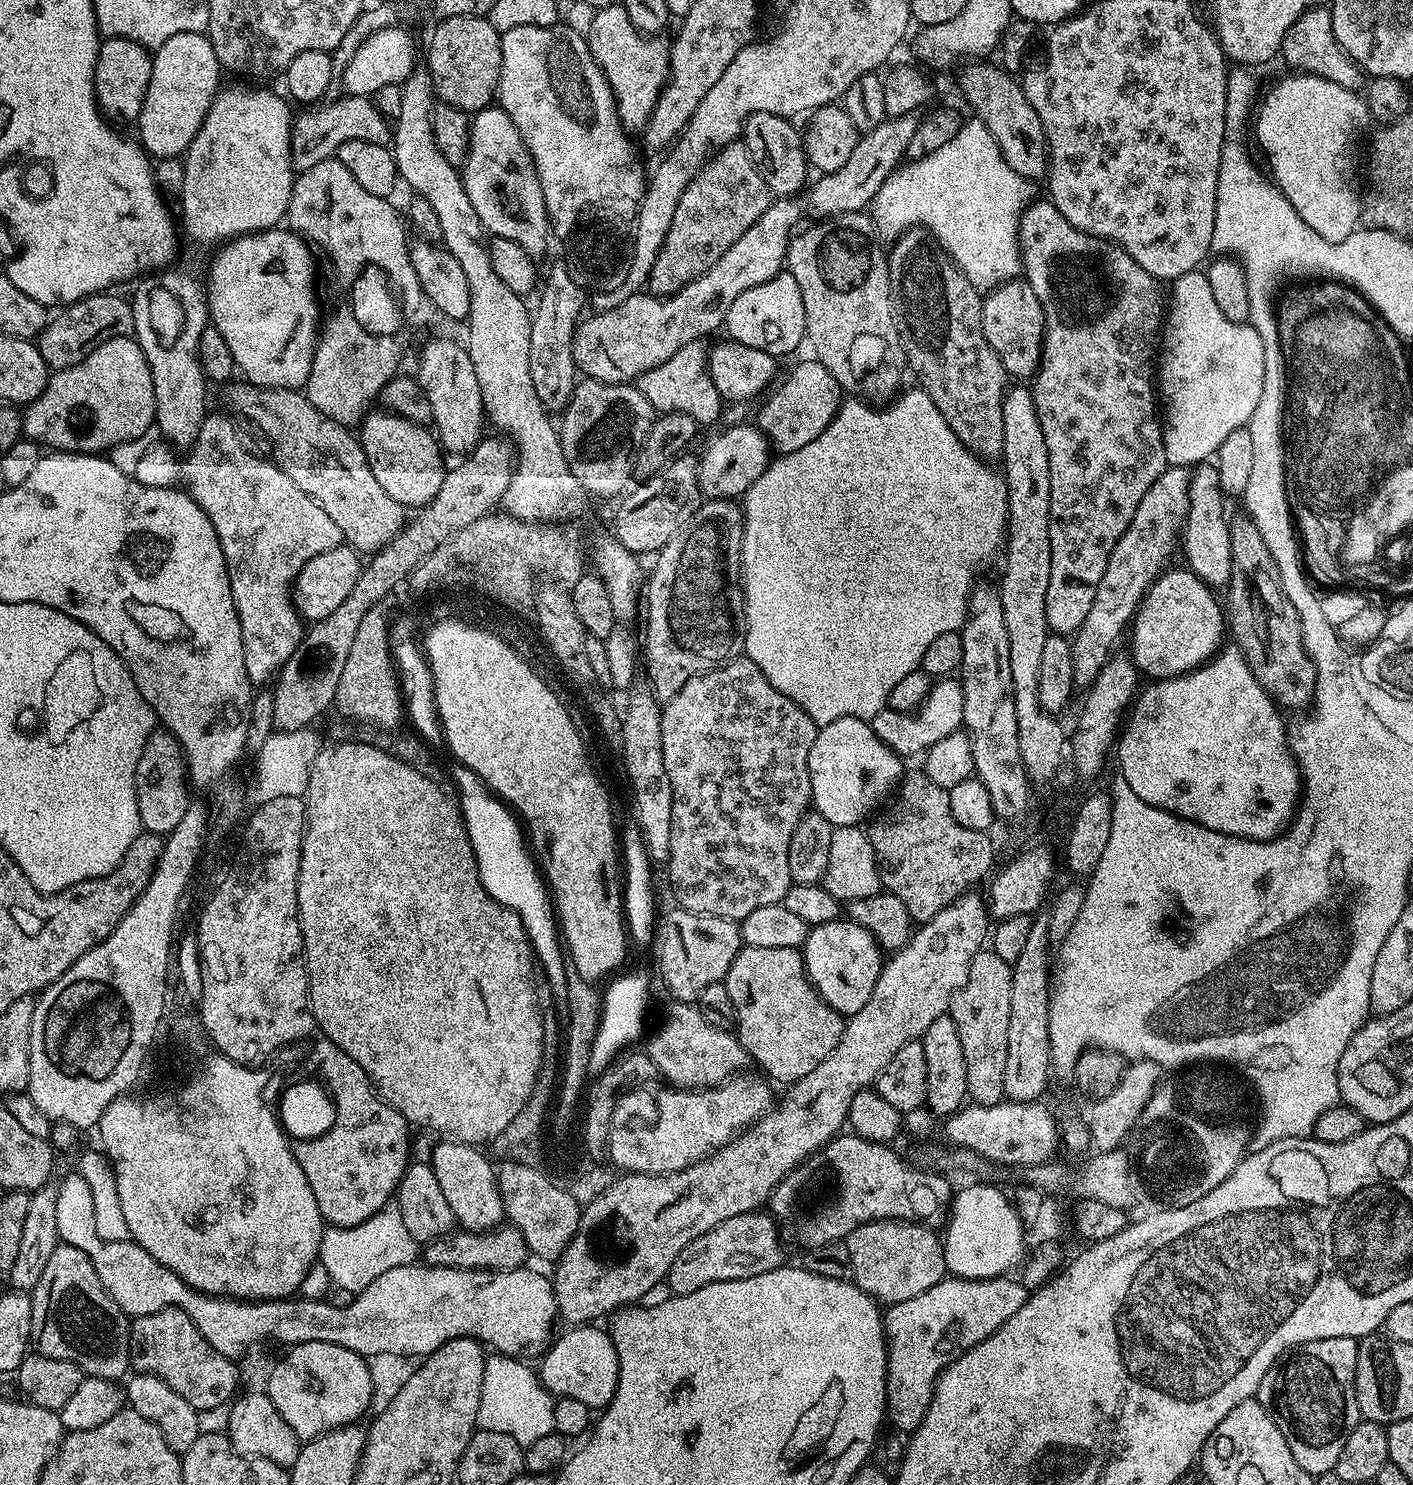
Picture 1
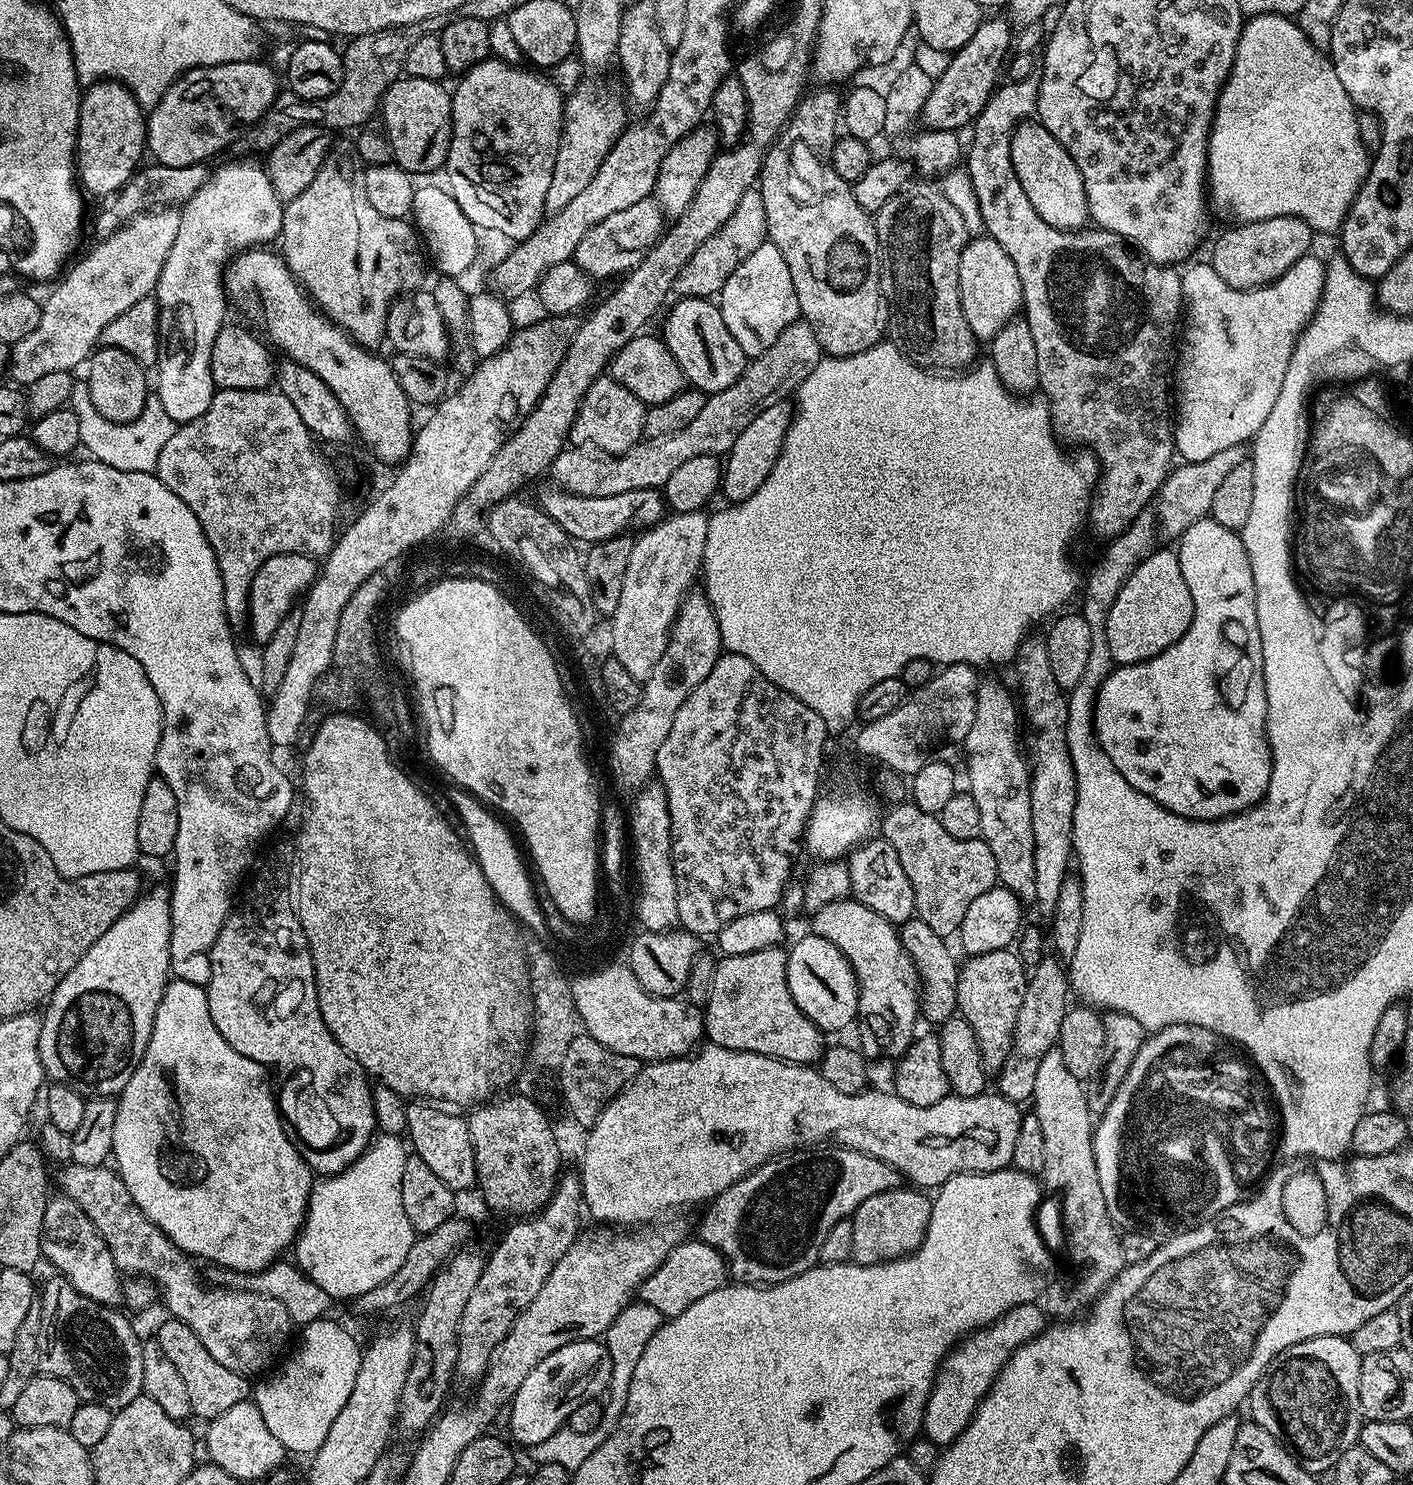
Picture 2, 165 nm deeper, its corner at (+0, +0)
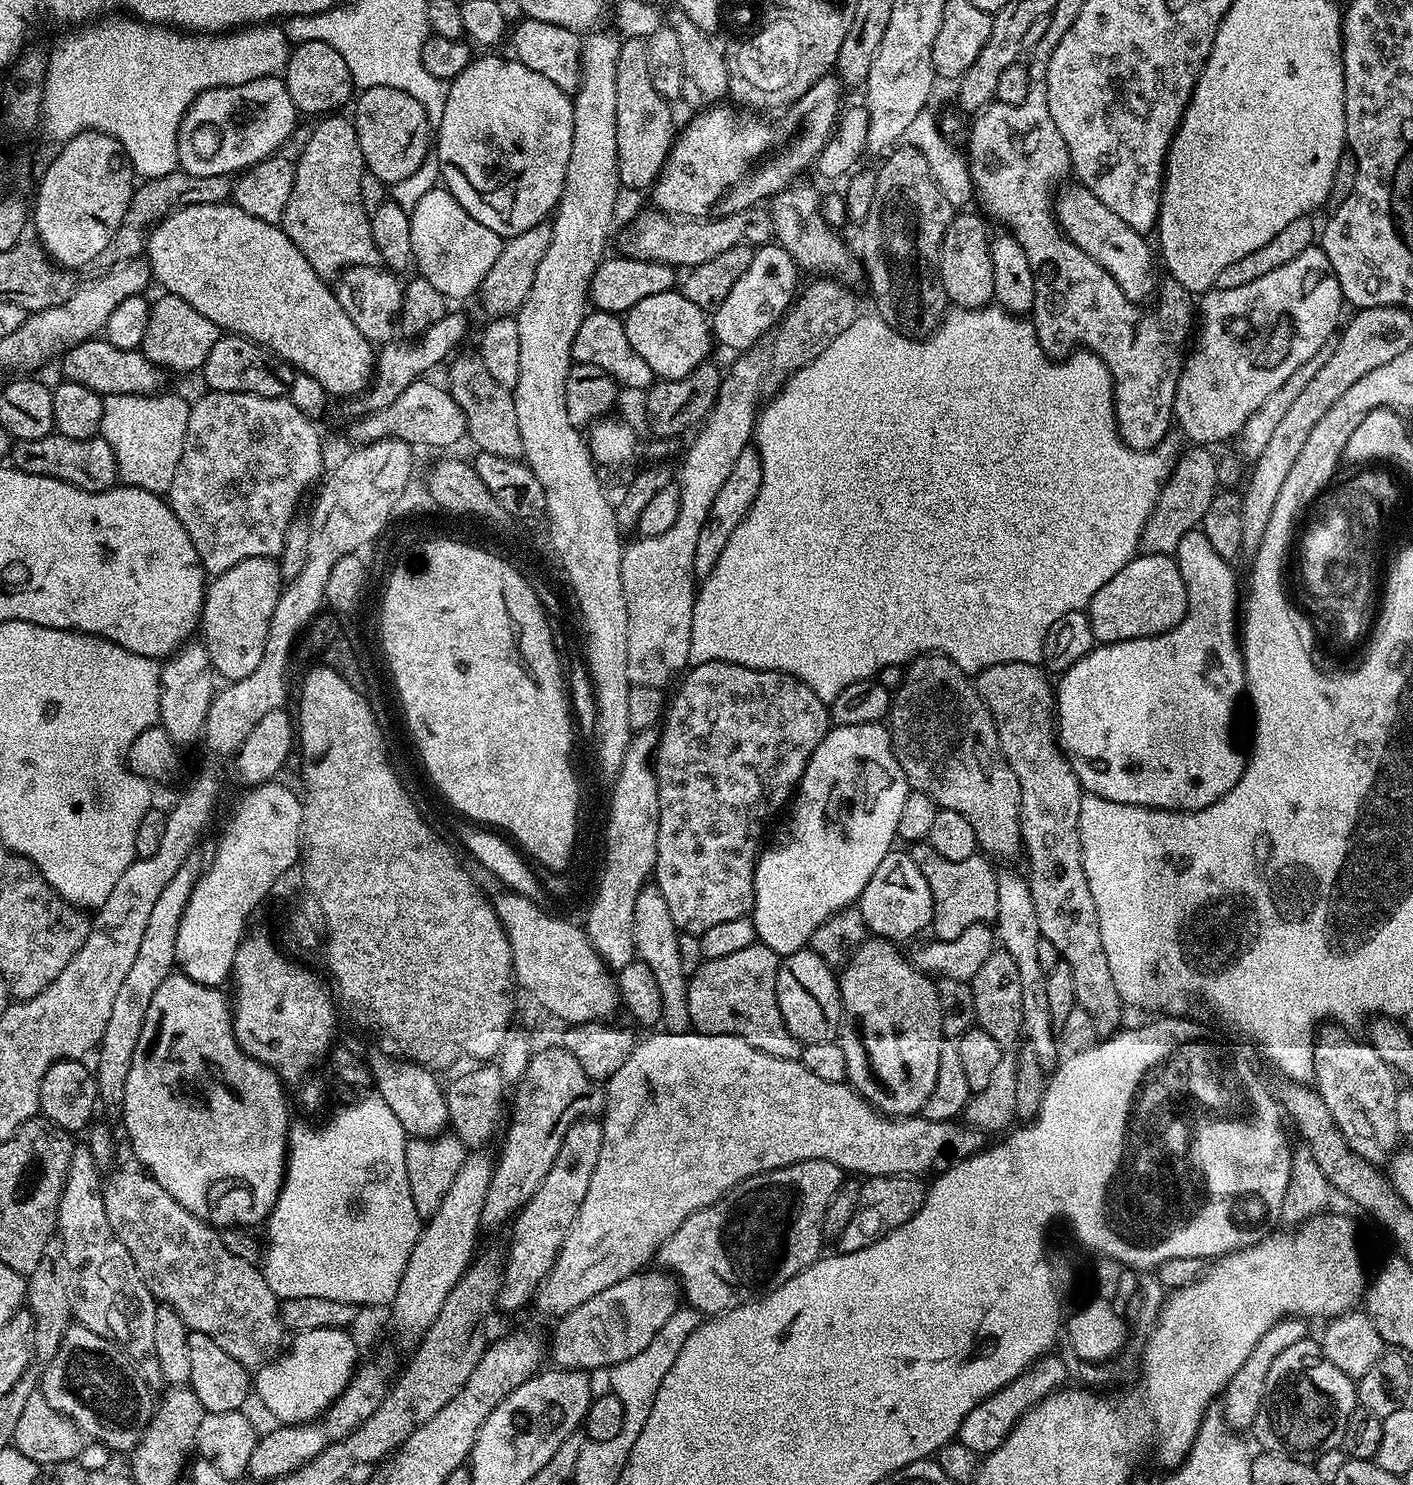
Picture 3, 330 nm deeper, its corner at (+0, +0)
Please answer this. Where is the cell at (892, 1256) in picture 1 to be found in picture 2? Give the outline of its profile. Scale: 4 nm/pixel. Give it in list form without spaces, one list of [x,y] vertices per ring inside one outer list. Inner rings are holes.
[[[915,1186],[891,1188],[866,1198],[866,1202],[862,1202],[862,1206],[858,1206],[858,1210],[854,1210],[850,1217],[854,1226],[852,1260],[858,1264],[878,1264],[911,1256],[926,1238],[931,1213],[929,1193]]]

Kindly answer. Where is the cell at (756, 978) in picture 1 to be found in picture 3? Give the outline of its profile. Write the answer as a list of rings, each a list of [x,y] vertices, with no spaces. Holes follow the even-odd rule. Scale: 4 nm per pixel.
[[[762,943],[738,954],[705,960],[688,981],[692,1028],[706,1036],[737,1036],[774,1058],[800,1060],[802,1045],[786,1026],[778,1006],[776,979],[782,957]]]

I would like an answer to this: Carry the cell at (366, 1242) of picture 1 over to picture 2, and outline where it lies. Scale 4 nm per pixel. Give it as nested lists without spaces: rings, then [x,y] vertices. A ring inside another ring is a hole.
[[[380,1134],[345,1172],[325,1176],[313,1183],[308,1214],[294,1245],[294,1260],[301,1271],[337,1301],[348,1302],[353,1296],[374,1290],[374,1286],[382,1286],[382,1282],[406,1262],[406,1254],[410,1254],[410,1246],[414,1246],[418,1234],[410,1226],[410,1218],[406,1218],[406,1209],[402,1207],[402,1169],[406,1167],[409,1155],[400,1136]]]

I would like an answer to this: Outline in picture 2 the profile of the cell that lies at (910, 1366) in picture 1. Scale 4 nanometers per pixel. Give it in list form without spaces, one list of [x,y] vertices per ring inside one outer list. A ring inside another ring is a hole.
[[[1039,1303],[1019,1304],[1014,1306],[1002,1318],[998,1318],[993,1324],[987,1324],[985,1328],[979,1328],[977,1332],[964,1337],[956,1347],[945,1356],[940,1363],[940,1370],[936,1374],[936,1381],[932,1383],[932,1393],[924,1407],[924,1426],[922,1429],[923,1439],[934,1442],[941,1446],[952,1444],[960,1438],[962,1430],[972,1421],[972,1416],[978,1410],[978,1406],[984,1401],[984,1396],[992,1388],[996,1376],[1004,1369],[1004,1363],[1018,1351],[1027,1340],[1033,1340],[1040,1335],[1046,1327],[1046,1317]]]

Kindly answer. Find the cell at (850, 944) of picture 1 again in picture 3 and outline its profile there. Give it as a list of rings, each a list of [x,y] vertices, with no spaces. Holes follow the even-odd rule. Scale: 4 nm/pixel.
[[[801,950],[783,957],[776,979],[776,993],[782,1018],[801,1045],[837,1039],[842,1027],[838,976],[817,952]]]

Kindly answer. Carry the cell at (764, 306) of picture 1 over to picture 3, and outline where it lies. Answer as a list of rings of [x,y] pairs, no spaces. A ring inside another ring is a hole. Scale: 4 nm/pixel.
[[[775,242],[761,244],[753,251],[750,266],[742,278],[734,282],[726,302],[711,313],[710,327],[715,343],[724,348],[733,348],[733,353],[743,354],[755,349],[764,335],[767,337],[784,319],[784,313],[791,307],[798,294],[796,288],[798,269],[794,258]],[[769,331],[769,332],[768,332]],[[768,332],[768,333],[767,333]]]

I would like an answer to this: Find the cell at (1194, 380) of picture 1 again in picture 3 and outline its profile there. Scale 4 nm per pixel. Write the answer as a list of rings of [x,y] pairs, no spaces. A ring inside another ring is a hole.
[[[1319,246],[1302,250],[1302,254],[1298,254],[1298,258],[1286,262],[1286,266],[1278,266],[1278,270],[1274,270],[1270,274],[1262,274],[1262,278],[1258,278],[1254,282],[1246,282],[1246,286],[1209,290],[1203,293],[1201,300],[1204,301],[1201,304],[1199,301],[1198,304],[1198,332],[1200,328],[1200,337],[1196,340],[1196,349],[1193,352],[1191,349],[1187,353],[1184,366],[1180,370],[1178,386],[1176,387],[1174,420],[1178,428],[1180,424],[1181,430],[1189,436],[1189,441],[1193,445],[1215,446],[1214,444],[1218,443],[1219,440],[1231,441],[1246,422],[1246,418],[1250,418],[1250,414],[1254,410],[1258,410],[1258,406],[1262,406],[1263,400],[1274,390],[1278,390],[1278,386],[1282,386],[1282,382],[1286,382],[1286,378],[1290,378],[1290,374],[1294,374],[1294,370],[1298,370],[1298,366],[1302,366],[1302,362],[1310,362],[1310,358],[1314,358],[1314,354],[1318,354],[1318,350],[1322,350],[1322,346],[1329,343],[1337,335],[1342,324],[1340,311],[1346,308],[1346,301],[1340,292],[1338,278],[1330,266],[1330,258],[1326,258],[1326,254]]]

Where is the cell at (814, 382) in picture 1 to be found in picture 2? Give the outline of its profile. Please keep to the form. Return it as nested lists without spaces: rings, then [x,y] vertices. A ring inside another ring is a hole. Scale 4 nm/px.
[[[787,399],[779,400],[777,404],[766,406],[766,410],[757,414],[750,426],[746,426],[742,434],[738,434],[738,442],[734,442],[722,464],[722,496],[724,492],[728,499],[725,501],[741,504],[743,500],[750,498],[750,494],[754,494],[754,490],[758,490],[758,486],[762,486],[762,482],[766,482],[770,470],[774,470],[778,462],[793,415],[793,405]]]

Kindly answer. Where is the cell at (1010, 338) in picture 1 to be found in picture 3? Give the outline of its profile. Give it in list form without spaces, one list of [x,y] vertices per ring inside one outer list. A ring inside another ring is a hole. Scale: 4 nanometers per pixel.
[[[957,211],[950,226],[946,226],[938,257],[938,275],[948,295],[949,305],[957,308],[986,308],[994,300],[994,266],[990,262],[988,249],[990,231],[984,225],[985,217],[975,216],[970,211]]]

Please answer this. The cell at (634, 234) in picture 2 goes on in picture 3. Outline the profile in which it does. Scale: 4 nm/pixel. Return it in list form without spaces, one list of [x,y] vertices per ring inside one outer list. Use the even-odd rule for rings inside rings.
[[[648,206],[645,212],[640,212],[633,218],[632,224],[626,225],[621,230],[618,252],[621,256],[629,256],[635,260],[658,260],[662,264],[670,264],[680,270],[691,270],[700,264],[710,262],[710,258],[718,258],[718,254],[726,254],[726,250],[730,250],[739,244],[759,246],[769,243],[774,236],[772,214],[771,211],[764,209],[763,212],[762,209],[763,207],[753,206],[743,208],[741,212],[735,212],[729,216],[716,214],[711,218],[677,218],[668,215],[667,212],[660,211],[655,206]]]

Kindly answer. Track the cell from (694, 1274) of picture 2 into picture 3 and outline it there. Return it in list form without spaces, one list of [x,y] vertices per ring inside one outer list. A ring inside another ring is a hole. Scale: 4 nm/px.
[[[648,1271],[635,1272],[614,1286],[606,1286],[602,1294],[594,1294],[594,1298],[582,1302],[555,1321],[550,1360],[556,1368],[607,1370],[618,1362],[626,1362],[626,1358],[634,1358],[634,1354],[650,1346],[654,1334],[658,1334],[681,1307],[682,1289],[676,1277],[667,1271]]]

